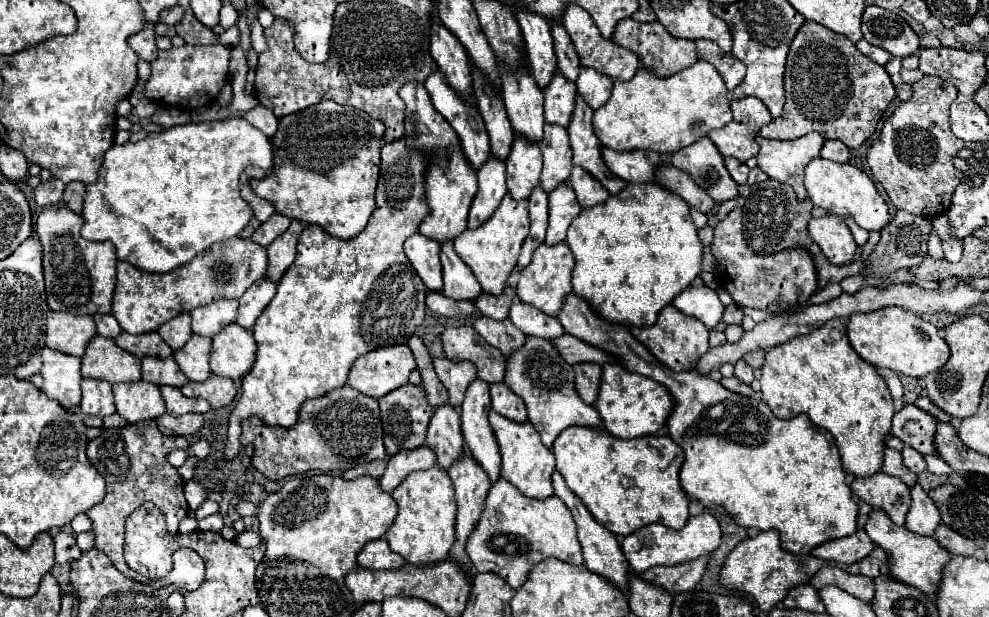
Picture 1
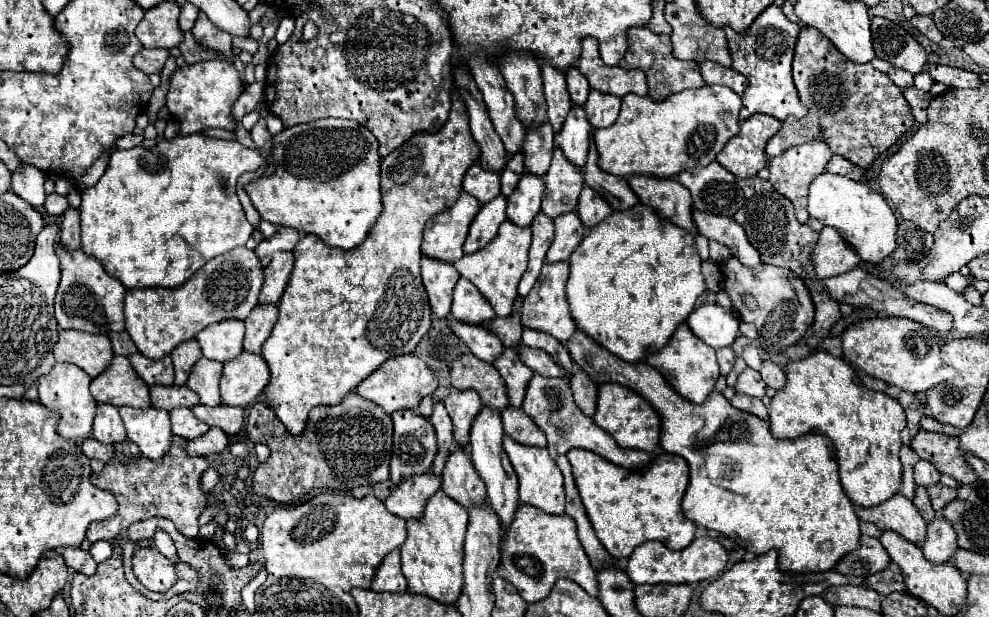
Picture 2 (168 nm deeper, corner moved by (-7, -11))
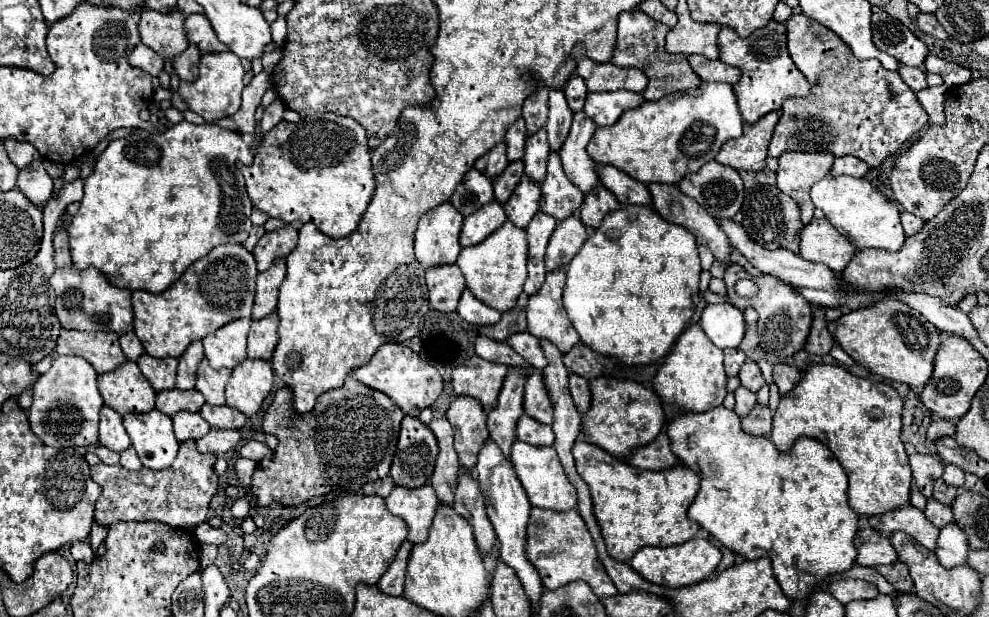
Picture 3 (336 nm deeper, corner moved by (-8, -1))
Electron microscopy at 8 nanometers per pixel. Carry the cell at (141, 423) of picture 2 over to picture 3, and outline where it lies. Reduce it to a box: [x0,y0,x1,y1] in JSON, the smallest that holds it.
[123,410,179,470]

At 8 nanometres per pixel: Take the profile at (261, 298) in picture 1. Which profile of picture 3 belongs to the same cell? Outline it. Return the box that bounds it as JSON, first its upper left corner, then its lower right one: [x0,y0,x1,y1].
[247,314,277,360]

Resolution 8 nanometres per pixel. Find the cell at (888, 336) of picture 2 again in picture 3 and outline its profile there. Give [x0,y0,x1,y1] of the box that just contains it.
[835,298,941,390]

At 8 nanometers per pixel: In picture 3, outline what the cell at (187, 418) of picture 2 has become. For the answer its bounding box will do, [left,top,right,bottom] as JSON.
[171,410,209,442]

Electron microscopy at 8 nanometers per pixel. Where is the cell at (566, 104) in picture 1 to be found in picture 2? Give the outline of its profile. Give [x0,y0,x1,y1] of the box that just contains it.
[554,106,592,170]

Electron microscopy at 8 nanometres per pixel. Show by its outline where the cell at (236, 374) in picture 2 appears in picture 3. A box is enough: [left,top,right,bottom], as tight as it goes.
[227,358,273,416]

